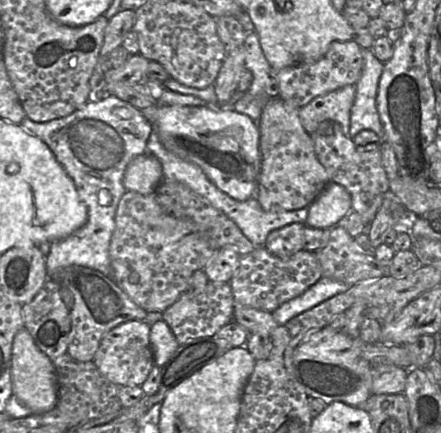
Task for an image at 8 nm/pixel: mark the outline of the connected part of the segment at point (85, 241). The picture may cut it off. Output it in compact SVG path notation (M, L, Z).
M110 95L100 102L87 102L70 115L59 119L38 123L25 117L19 125L26 133L37 137L49 147L73 180L88 212L84 226L50 244L50 252L45 257L47 277L58 281L58 272L69 266L90 268L111 277L109 247L115 228L116 209L126 192L124 173L135 157L147 152L151 124L140 110Z

